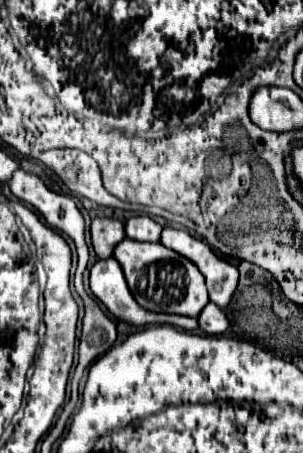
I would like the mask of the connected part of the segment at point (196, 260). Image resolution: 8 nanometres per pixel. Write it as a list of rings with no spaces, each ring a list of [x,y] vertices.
[[[163,228],[161,244],[189,258],[201,270],[201,274],[207,280],[211,302],[215,302],[219,308],[225,308],[229,304],[239,280],[239,272],[233,264],[219,258],[209,248],[209,244],[193,238],[189,232],[183,232],[183,230]]]

